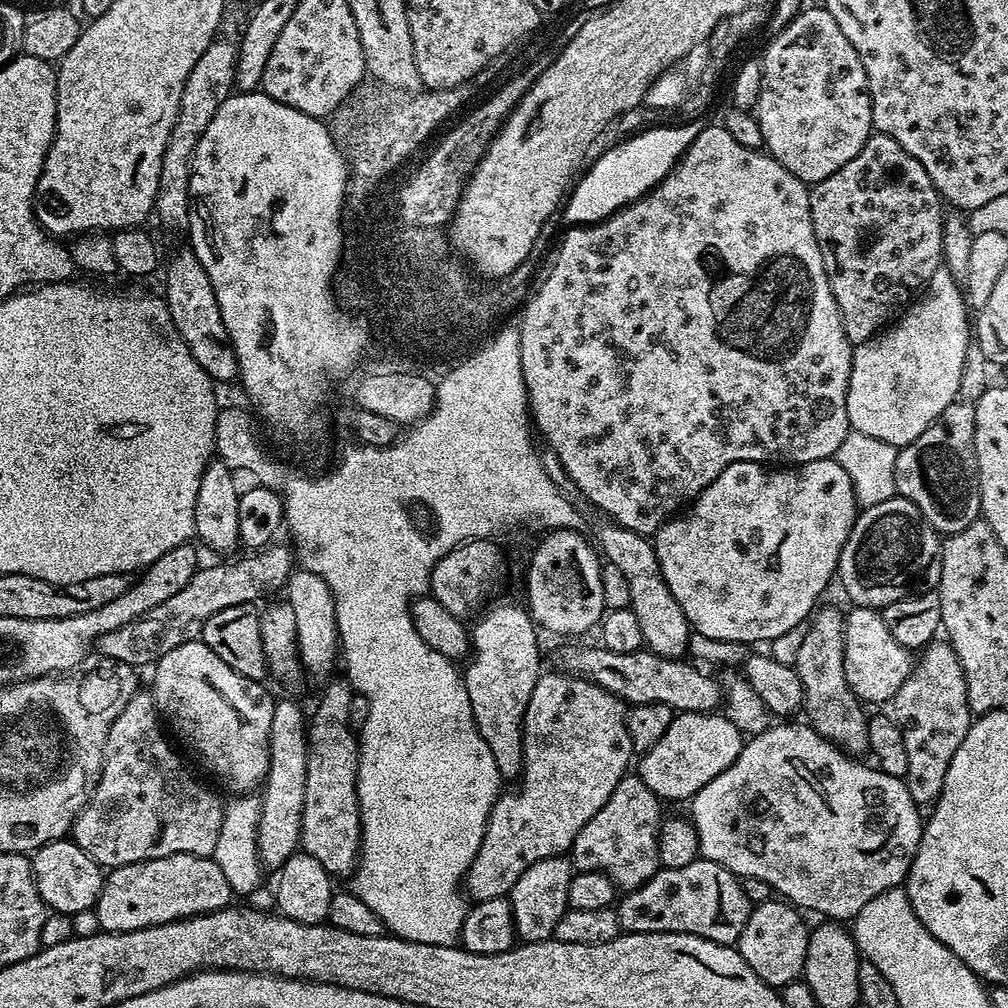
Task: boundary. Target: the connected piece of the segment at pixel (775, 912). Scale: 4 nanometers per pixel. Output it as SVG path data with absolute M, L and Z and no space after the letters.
M771 898L762 901L753 907L740 935L738 950L742 958L746 958L750 970L754 970L754 974L758 974L758 978L771 988L779 990L804 975L810 928L809 925L804 925L804 920L799 915L803 916L783 899Z

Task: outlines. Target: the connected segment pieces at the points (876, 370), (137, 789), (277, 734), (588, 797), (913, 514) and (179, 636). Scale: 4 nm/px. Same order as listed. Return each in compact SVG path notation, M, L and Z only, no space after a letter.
M941 266L934 270L919 295L903 309L899 319L889 323L866 342L853 347L850 382L846 390L849 429L870 434L870 438L882 438L882 442L890 442L898 450L914 442L914 438L918 438L918 434L930 427L942 414L942 410L946 410L946 406L950 406L959 397L962 366L969 347L968 302L954 274Z
M138 690L110 726L100 780L70 833L74 843L101 869L183 852L211 857L218 846L225 805L184 769L179 754L172 749L173 741L166 732L164 737L163 731L156 700L148 690Z
M296 700L274 703L274 722L270 724L270 762L260 796L258 854L265 869L279 870L300 848L302 802L306 802L306 762L308 761L308 725L306 712Z
M559 670L551 671L540 675L526 706L524 771L518 777L520 789L517 792L501 791L494 802L482 846L462 881L463 891L473 901L507 897L514 882L518 882L518 878L522 878L534 862L565 855L571 849L574 838L578 838L578 830L582 830L582 826L586 826L586 822L590 822L590 818L606 806L610 794L614 794L614 786L618 786L620 779L629 771L628 763L632 756L634 760L625 701L619 700L593 680L569 676Z
M902 495L891 496L886 502L878 502L878 506L863 509L852 524L850 534L842 546L838 584L853 601L853 605L861 608L883 610L890 602L898 602L907 596L915 596L921 592L935 589L940 583L940 550L941 533L936 532L922 518L918 506Z
M271 543L256 553L248 554L248 557L240 559L239 562L226 565L203 565L197 569L190 583L187 583L182 590L178 590L178 593L174 594L168 601L162 602L161 606L154 607L146 615L131 620L126 626L119 627L118 630L110 630L110 634L99 636L94 644L95 651L97 648L102 655L108 656L104 658L112 662L135 668L142 668L146 664L150 666L166 653L169 653L170 650L174 650L174 647L184 645L186 641L197 639L203 633L205 622L220 610L229 609L230 606L255 603L259 601L258 598L271 589L278 589L278 591L283 589L289 575L294 570L294 554L289 545L286 547L276 543Z

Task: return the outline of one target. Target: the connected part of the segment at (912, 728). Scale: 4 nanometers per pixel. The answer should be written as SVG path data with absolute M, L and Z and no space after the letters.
M937 638L919 653L912 672L898 686L898 694L890 702L890 715L898 730L902 730L902 742L906 742L906 783L910 798L918 806L931 806L940 797L946 770L950 770L950 758L962 746L962 738L966 738L966 730L974 719L968 708L966 678L958 654L954 654L947 639Z

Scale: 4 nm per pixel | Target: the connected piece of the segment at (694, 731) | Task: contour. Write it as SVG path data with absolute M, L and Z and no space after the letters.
M719 711L676 712L670 726L666 726L666 734L662 734L662 738L658 738L658 742L654 742L654 746L639 757L639 778L661 801L691 801L696 792L706 786L706 782L718 778L722 770L736 761L744 748L745 739L738 726L734 726L734 722Z

